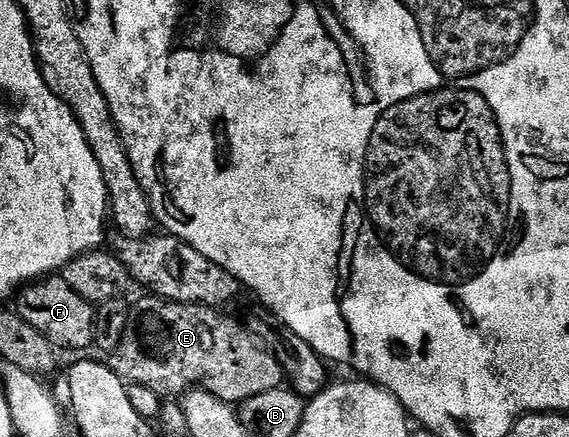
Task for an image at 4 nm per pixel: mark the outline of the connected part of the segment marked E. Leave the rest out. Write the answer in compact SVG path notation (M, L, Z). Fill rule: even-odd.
M144 295L130 309L130 327L122 335L122 343L111 350L110 364L128 385L150 387L155 393L183 395L193 387L205 389L210 395L218 395L230 406L239 406L241 401L260 395L262 391L274 391L285 384L284 368L278 358L268 350L247 328L231 321L218 309L205 305L183 305L164 301L160 297Z

